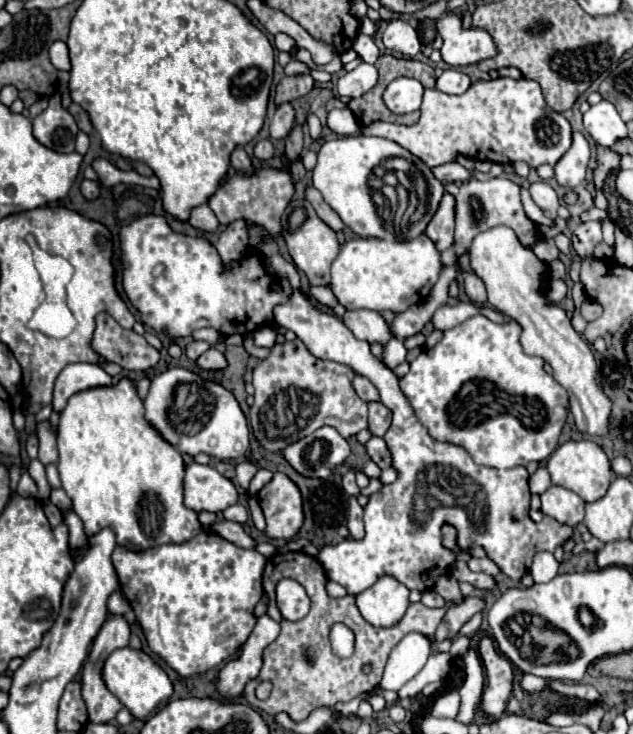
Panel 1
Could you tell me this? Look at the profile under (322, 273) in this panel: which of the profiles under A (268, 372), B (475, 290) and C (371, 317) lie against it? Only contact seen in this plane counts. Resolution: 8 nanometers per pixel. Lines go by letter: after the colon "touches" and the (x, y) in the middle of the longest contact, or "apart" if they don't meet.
A: apart
B: apart
C: apart

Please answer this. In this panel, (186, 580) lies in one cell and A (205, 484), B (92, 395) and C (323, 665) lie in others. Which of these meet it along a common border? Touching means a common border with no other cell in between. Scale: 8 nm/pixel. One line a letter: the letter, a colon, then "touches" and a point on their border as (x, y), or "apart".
A: apart
B: touches (160, 545)
C: touches (262, 576)

